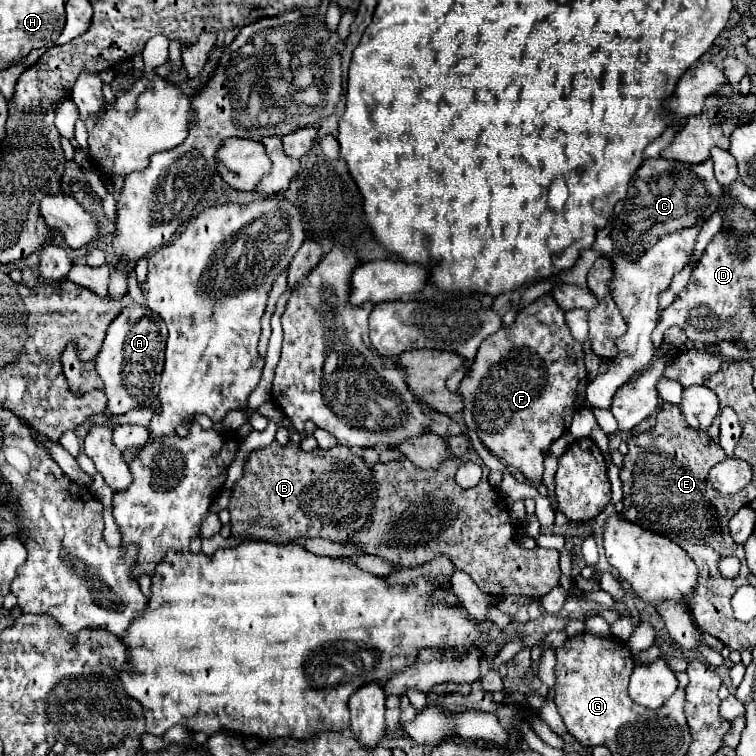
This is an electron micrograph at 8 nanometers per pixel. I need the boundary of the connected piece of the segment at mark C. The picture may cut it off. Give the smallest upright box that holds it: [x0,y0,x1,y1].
[586,158,722,408]

